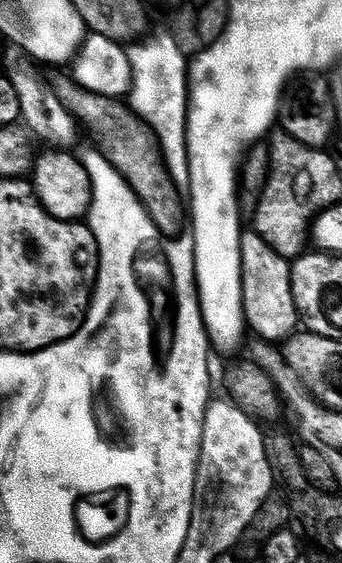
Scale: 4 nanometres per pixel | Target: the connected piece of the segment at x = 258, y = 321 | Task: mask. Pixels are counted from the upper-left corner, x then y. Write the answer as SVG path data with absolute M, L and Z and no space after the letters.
M264 253L268 255L248 255L240 256L240 280L242 281L242 297L244 298L244 317L249 328L252 327L261 335L264 341L284 341L297 330L296 319L298 312L296 309L296 295L294 294L291 273L292 269L289 260L283 259L281 255L275 253Z

